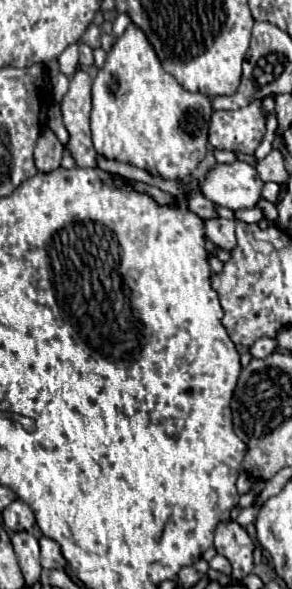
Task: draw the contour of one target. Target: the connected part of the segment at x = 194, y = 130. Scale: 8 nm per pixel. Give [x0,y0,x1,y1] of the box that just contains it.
[92,23,214,179]

